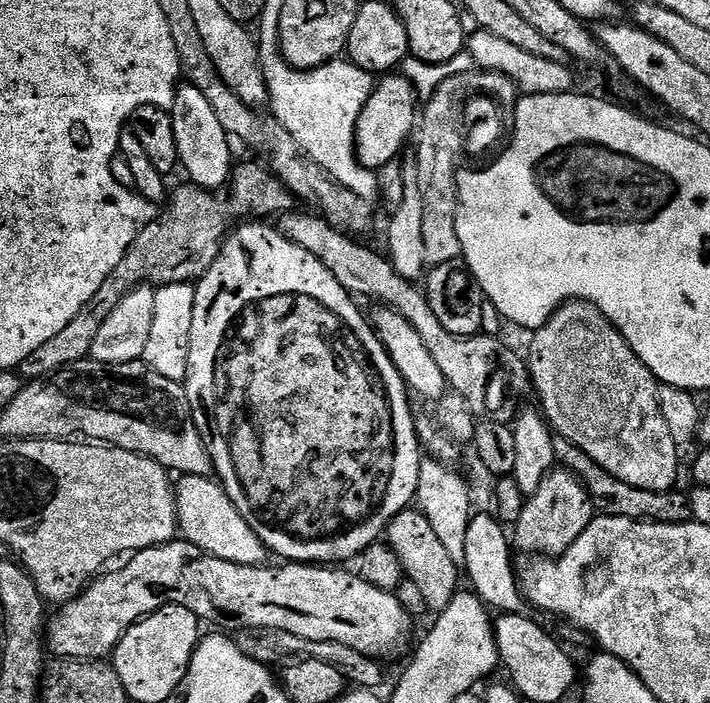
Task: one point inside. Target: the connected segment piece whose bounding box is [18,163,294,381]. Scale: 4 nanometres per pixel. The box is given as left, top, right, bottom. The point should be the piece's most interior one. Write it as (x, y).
(179, 246)

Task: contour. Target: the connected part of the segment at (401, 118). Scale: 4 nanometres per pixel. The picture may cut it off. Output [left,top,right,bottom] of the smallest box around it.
[355,74,418,171]

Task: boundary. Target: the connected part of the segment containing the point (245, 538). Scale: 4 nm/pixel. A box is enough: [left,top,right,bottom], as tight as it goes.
[174,476,270,566]

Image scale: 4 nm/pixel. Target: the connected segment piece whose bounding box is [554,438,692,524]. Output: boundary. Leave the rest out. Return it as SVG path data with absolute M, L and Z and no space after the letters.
M554 439L554 450L557 461L569 472L573 472L586 486L586 490L592 499L593 509L601 516L613 516L614 518L630 518L642 520L650 524L687 524L692 520L692 497L687 491L673 490L642 490L638 486L630 486L614 474L602 470L593 460L578 446L574 446L569 440Z

